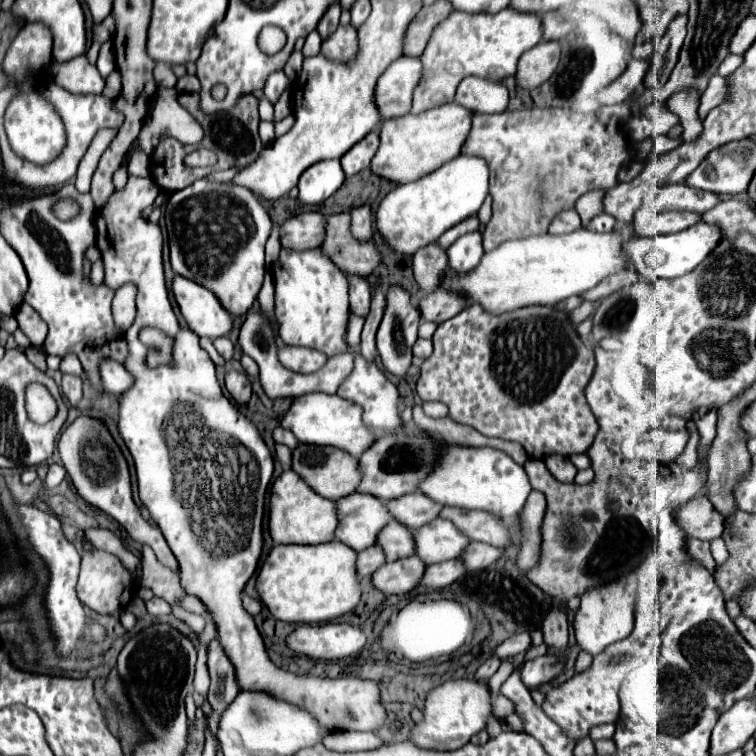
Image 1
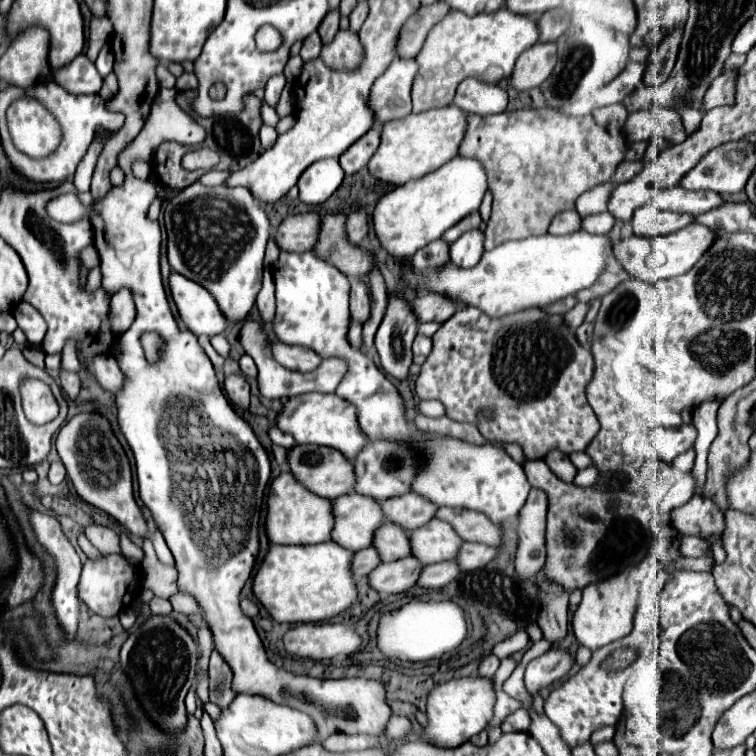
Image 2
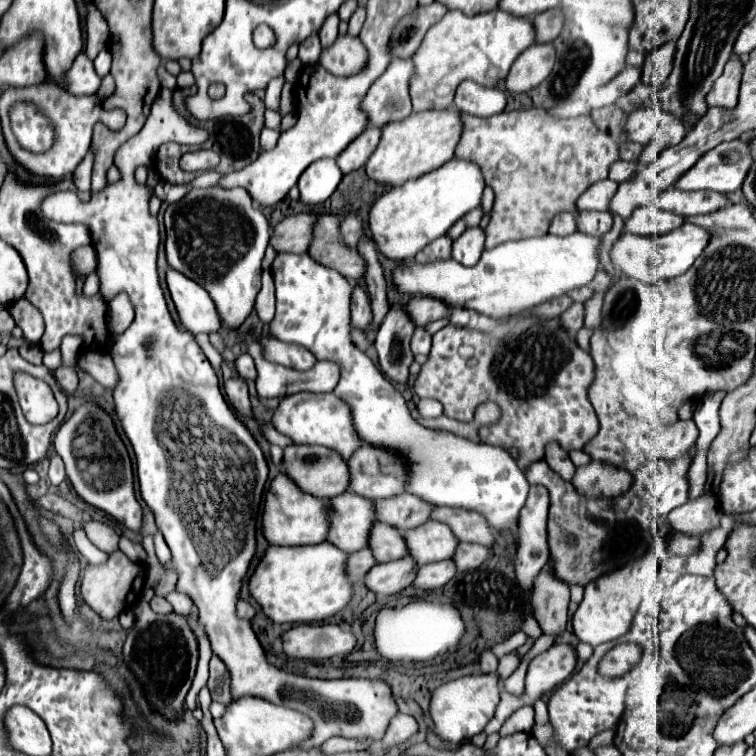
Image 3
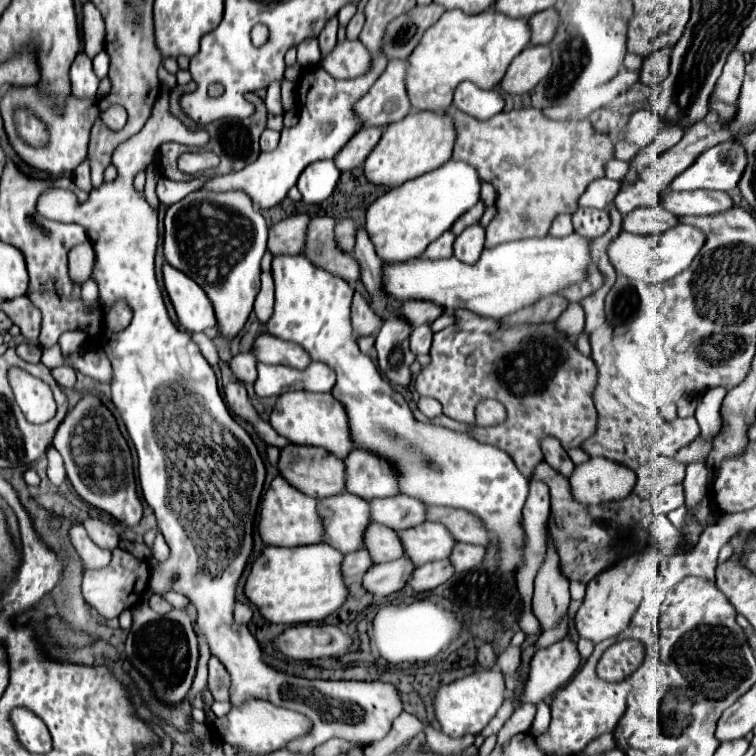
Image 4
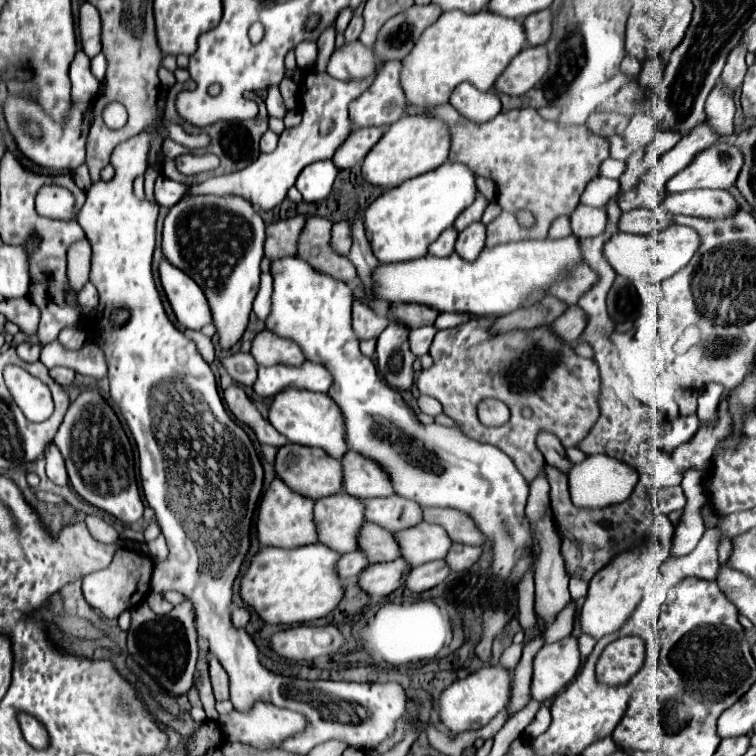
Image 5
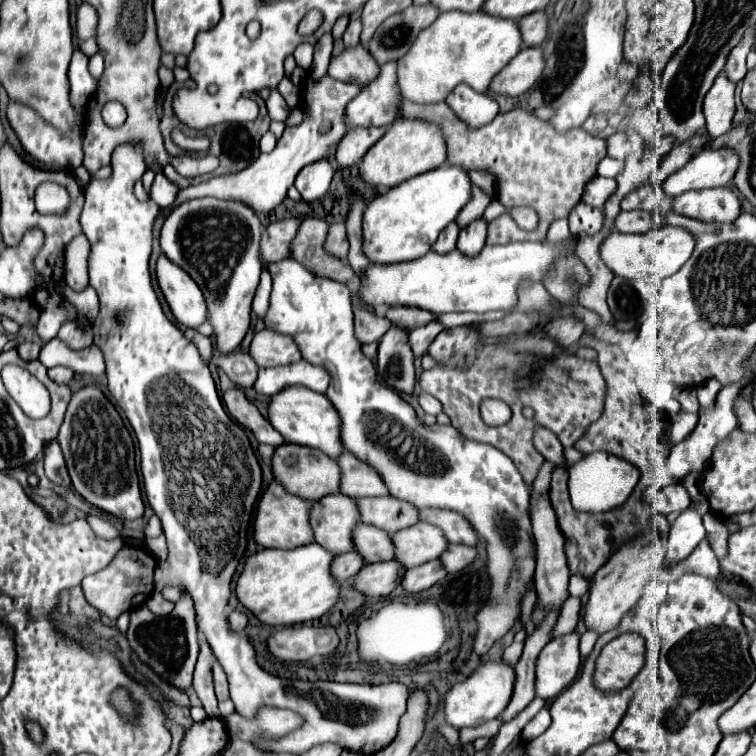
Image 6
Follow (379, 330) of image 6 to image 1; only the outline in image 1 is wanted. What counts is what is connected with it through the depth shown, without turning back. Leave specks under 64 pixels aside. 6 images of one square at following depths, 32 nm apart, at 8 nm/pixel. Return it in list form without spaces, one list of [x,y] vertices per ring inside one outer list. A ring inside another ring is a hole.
[[[346,274],[350,284],[350,308],[354,312],[360,312],[362,316],[368,314],[370,300],[372,300],[372,286],[364,276],[358,274]]]

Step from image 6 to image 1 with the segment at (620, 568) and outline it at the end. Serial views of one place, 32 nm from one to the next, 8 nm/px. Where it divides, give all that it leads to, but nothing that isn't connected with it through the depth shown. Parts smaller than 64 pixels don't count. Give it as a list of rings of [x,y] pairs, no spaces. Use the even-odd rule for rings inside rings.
[[[628,574],[626,578],[606,584],[604,588],[596,588],[596,592],[588,592],[588,596],[582,596],[580,610],[574,618],[574,632],[580,650],[588,652],[590,656],[598,656],[606,646],[630,636],[634,628],[634,592],[636,574]]]

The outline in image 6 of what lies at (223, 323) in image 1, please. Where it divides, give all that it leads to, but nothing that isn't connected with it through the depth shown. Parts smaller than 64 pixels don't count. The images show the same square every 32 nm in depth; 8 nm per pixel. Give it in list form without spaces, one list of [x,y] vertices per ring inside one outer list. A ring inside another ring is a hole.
[[[164,254],[158,258],[156,276],[178,324],[196,330],[204,322],[208,322],[208,306],[202,290],[188,274],[182,272],[182,268],[172,264]]]

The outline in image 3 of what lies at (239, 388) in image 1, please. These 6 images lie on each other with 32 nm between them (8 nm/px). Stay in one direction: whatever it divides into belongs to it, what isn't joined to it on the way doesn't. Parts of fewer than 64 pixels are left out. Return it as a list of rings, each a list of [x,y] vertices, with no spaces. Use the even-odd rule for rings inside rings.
[[[232,376],[230,380],[224,382],[224,392],[228,402],[244,416],[250,416],[250,396],[248,396],[248,386],[246,380],[240,376]]]

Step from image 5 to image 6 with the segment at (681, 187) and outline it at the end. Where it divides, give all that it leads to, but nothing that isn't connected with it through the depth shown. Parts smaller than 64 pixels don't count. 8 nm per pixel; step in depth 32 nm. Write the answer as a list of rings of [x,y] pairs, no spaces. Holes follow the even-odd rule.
[[[704,148],[680,172],[664,182],[664,198],[698,188],[728,188],[736,176],[740,158],[732,148]]]

